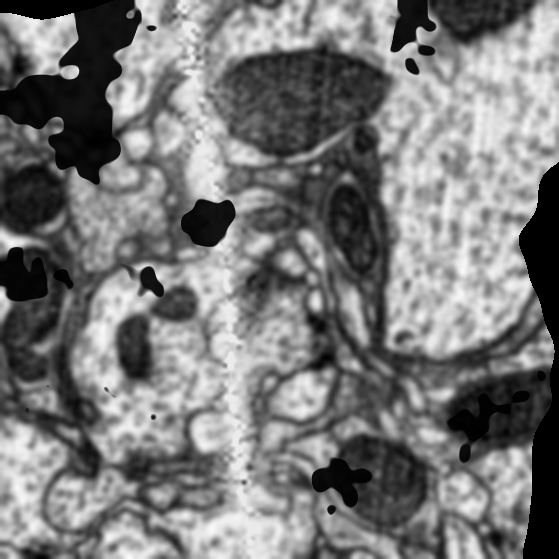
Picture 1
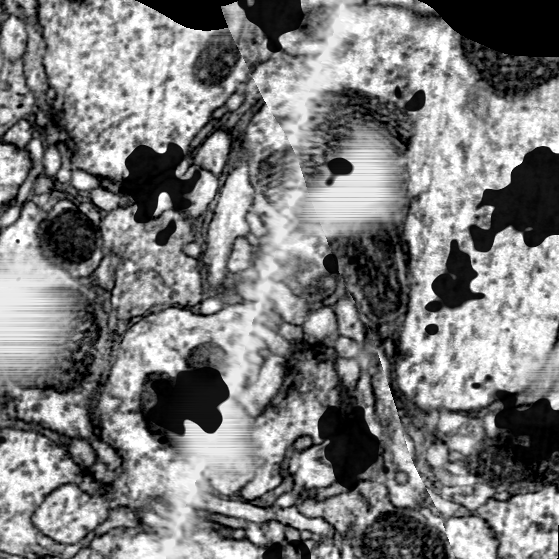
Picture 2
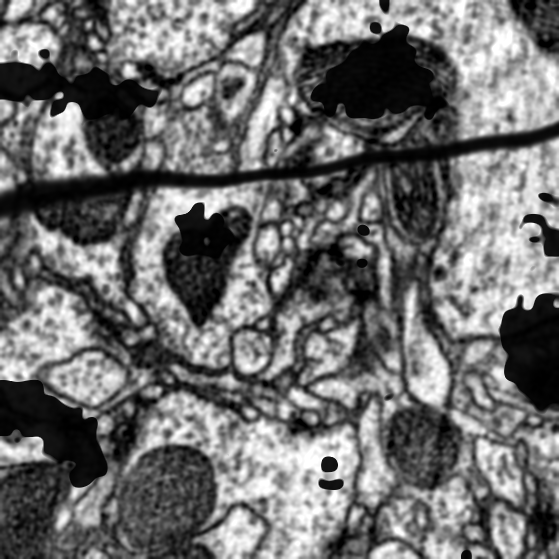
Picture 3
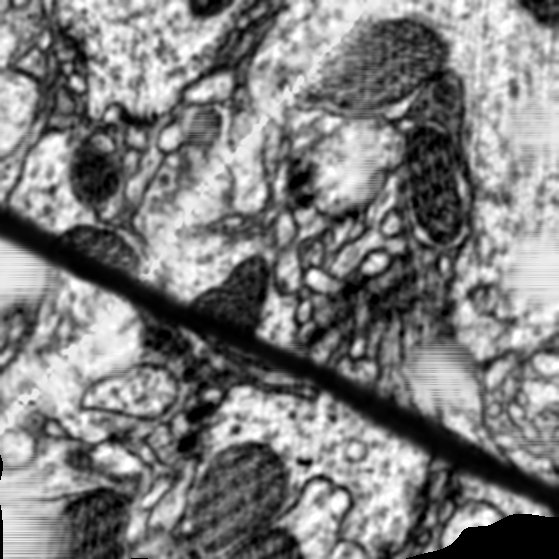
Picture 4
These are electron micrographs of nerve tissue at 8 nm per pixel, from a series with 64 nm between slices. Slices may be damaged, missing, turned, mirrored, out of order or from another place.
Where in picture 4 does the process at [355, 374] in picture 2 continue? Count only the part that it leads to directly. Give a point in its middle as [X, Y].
[377, 262]

